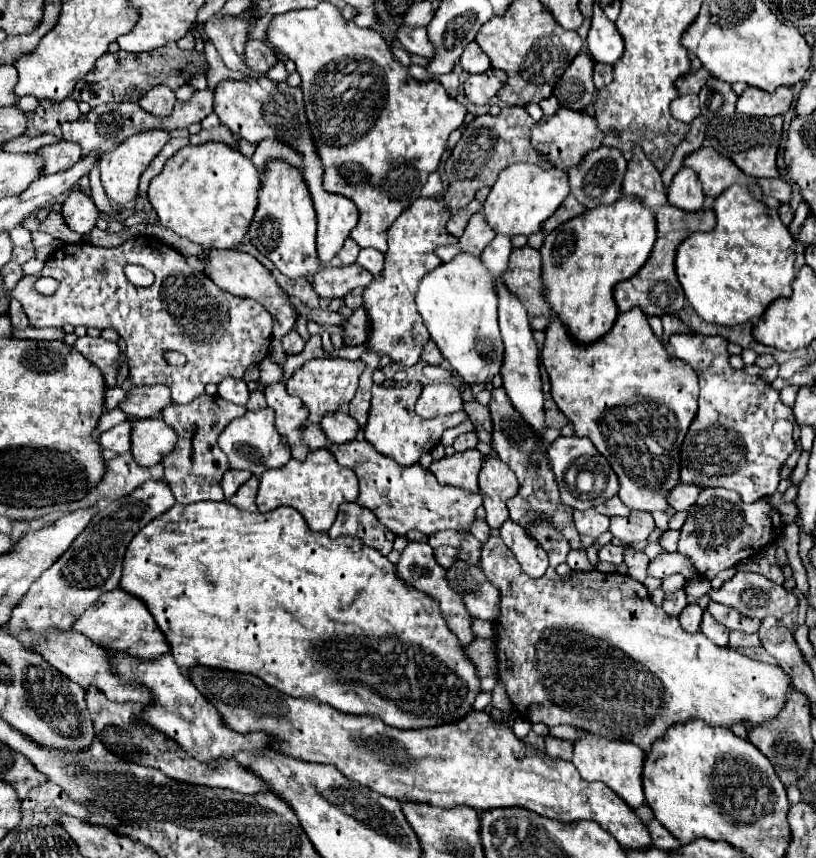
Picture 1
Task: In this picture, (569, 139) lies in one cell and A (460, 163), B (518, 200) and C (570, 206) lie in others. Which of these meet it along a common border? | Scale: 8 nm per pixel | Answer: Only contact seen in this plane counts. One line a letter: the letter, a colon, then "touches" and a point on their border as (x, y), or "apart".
A: touches (536, 148)
B: touches (558, 168)
C: apart

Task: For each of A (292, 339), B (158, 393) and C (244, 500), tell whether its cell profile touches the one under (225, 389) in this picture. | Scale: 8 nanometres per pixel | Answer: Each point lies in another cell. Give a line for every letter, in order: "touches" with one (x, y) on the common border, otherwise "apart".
A: apart
B: apart
C: apart

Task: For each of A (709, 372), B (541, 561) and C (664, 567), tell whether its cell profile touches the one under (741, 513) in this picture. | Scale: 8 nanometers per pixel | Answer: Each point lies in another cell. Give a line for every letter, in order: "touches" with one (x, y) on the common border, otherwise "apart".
A: touches (735, 492)
B: apart
C: touches (690, 562)

